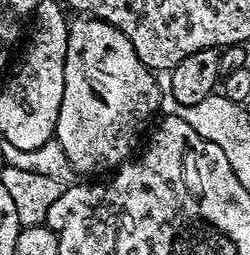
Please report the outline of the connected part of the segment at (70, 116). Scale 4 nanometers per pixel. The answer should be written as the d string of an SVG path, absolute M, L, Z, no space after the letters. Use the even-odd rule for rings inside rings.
M92 17L74 18L69 25L69 36L67 37L67 61L63 65L63 105L59 105L59 121L57 122L57 130L55 138L59 141L59 145L65 150L65 160L69 163L70 168L76 171L105 171L101 173L109 173L121 166L126 159L134 154L135 148L138 146L139 140L142 138L141 130L145 127L145 122L154 114L158 114L161 106L161 90L157 84L157 76L149 68L143 65L143 61L139 61L139 57L135 53L135 49L131 45L131 41L127 41L125 34L119 29L115 29L110 23L104 23L101 19Z

